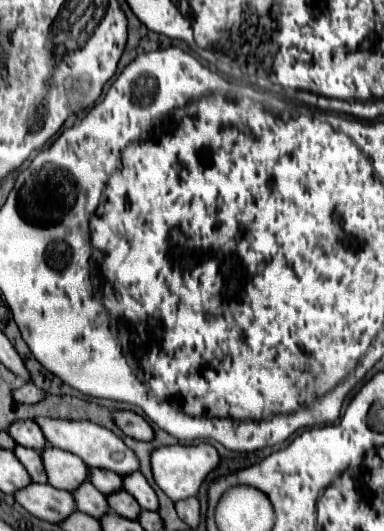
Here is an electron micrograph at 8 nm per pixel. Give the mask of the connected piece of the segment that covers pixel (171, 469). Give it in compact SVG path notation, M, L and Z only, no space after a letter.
M198 444L198 446L166 446L158 448L152 454L152 472L156 484L164 490L168 498L174 502L186 500L190 496L198 496L200 484L206 480L206 476L220 464L220 454L210 444Z

